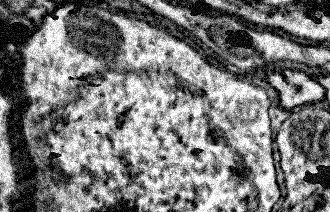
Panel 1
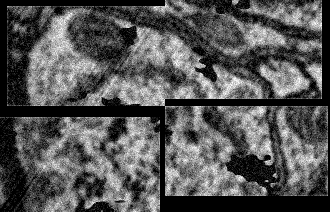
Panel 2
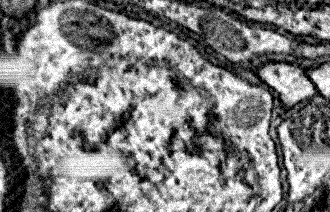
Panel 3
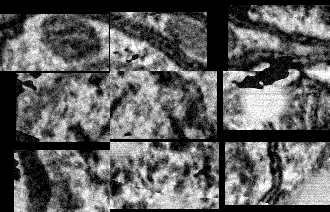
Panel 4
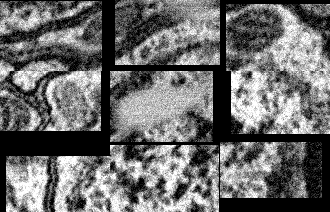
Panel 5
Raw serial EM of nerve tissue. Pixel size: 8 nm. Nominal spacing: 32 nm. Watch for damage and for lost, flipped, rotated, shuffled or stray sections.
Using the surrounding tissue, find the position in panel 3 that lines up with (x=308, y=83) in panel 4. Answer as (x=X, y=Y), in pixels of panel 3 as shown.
(x=319, y=99)

